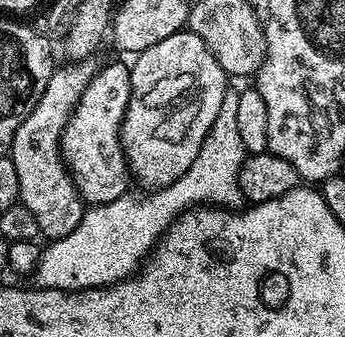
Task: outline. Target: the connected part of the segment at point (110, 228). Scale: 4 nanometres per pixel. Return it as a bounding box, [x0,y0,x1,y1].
[33,96,248,290]

